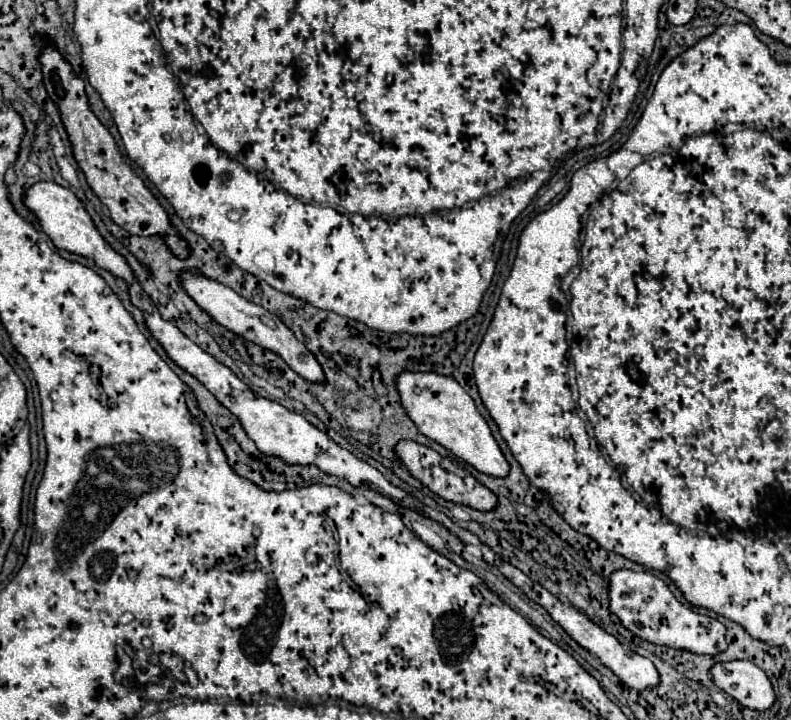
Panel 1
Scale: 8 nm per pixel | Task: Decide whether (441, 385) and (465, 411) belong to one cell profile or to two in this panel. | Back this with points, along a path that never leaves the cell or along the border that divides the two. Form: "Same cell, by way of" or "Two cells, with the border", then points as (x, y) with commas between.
Same cell, by way of (459, 393)

